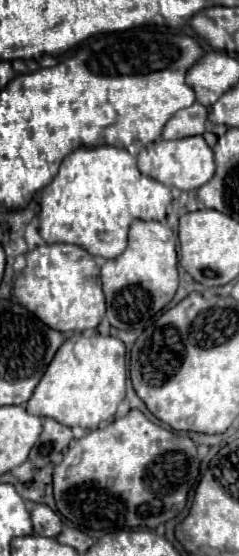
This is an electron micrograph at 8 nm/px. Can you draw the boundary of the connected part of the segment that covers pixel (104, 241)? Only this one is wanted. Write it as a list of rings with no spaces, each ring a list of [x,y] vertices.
[[[80,147],[64,157],[56,179],[42,191],[39,232],[46,243],[74,243],[90,255],[114,259],[126,249],[130,223],[134,219],[164,221],[170,203],[170,187],[144,177],[126,149]]]

